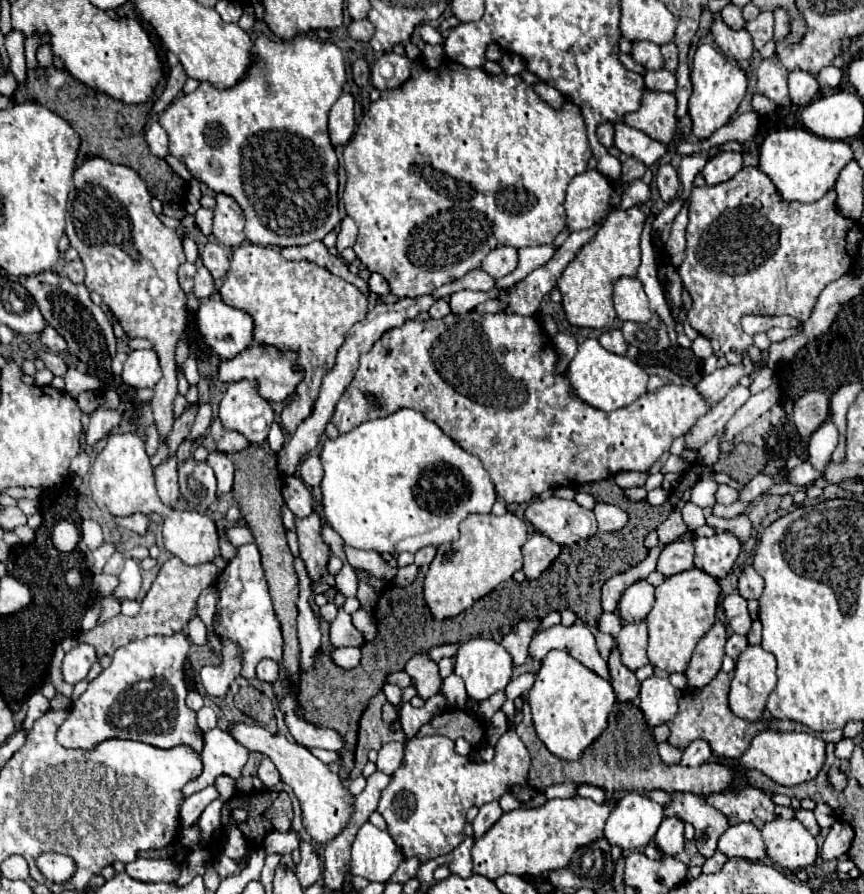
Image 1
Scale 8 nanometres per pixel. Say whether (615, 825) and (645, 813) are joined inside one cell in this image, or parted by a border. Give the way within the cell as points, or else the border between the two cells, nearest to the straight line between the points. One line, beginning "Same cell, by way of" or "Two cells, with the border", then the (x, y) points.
Same cell, by way of (644, 813)

